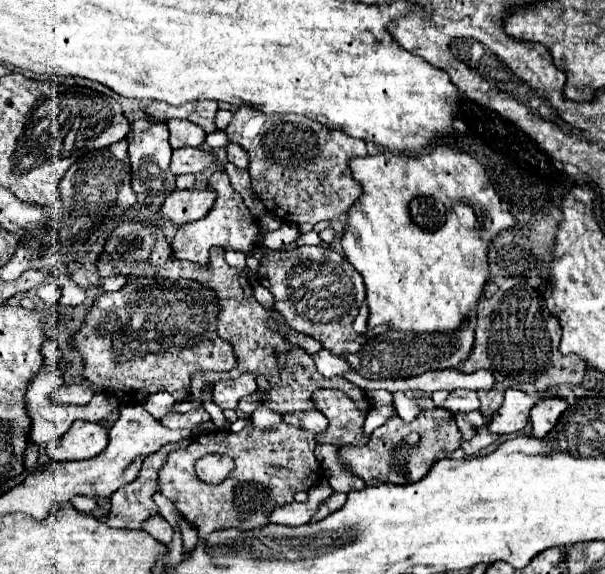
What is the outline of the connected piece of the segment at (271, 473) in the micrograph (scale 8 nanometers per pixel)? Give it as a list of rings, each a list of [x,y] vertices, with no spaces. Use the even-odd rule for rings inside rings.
[[[250,424],[238,434],[230,430],[204,432],[194,436],[190,446],[170,452],[166,466],[158,472],[158,492],[172,500],[180,514],[196,526],[202,542],[218,530],[236,528],[240,532],[252,532],[268,524],[268,516],[274,508],[292,502],[296,490],[308,490],[322,478],[314,446],[316,440],[312,432],[288,424],[280,424],[280,428],[272,430],[258,430]],[[206,454],[226,454],[232,456],[236,464],[230,476],[216,486],[196,476],[194,464]]]

